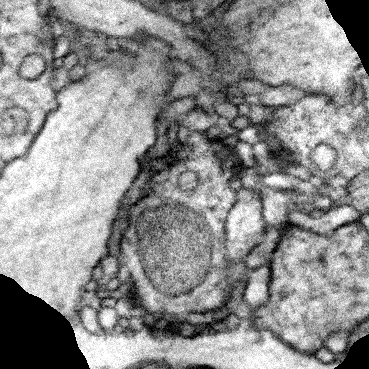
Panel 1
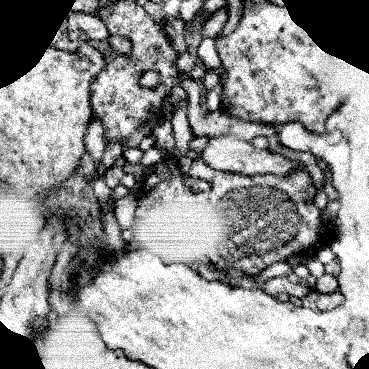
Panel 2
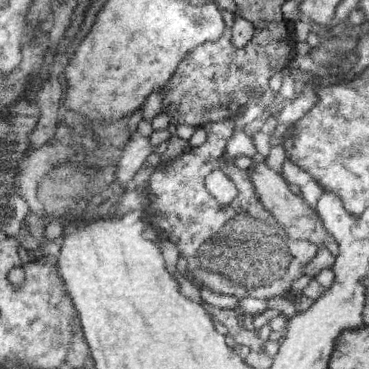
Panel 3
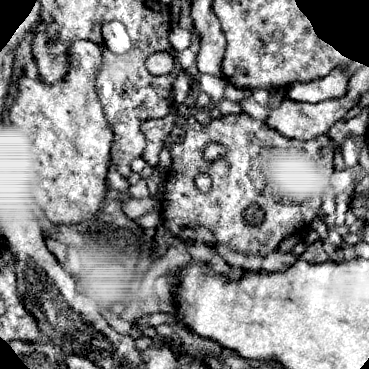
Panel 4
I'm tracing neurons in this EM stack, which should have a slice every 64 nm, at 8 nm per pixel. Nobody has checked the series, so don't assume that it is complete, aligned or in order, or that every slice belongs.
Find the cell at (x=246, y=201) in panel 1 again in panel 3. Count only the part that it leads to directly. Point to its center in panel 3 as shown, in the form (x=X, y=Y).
(x=300, y=221)

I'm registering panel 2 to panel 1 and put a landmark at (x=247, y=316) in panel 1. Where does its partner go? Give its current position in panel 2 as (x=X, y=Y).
(x=316, y=143)

